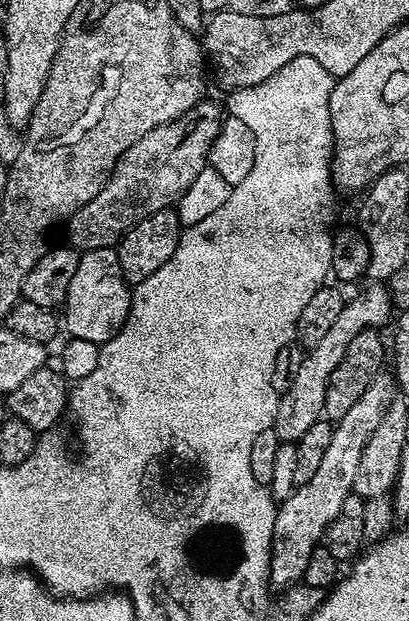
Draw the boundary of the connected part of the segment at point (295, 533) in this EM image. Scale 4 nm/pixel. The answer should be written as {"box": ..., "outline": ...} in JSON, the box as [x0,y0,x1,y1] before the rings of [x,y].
{"box":[267,374,393,590],"outline":[[[386,374],[375,376],[370,386],[366,386],[362,396],[358,398],[358,402],[354,402],[350,411],[335,421],[330,446],[326,446],[326,454],[310,482],[295,485],[291,494],[279,501],[274,518],[270,570],[267,572],[269,581],[277,589],[284,590],[303,581],[306,562],[310,562],[310,554],[314,554],[314,550],[321,547],[324,531],[328,529],[338,510],[342,510],[342,502],[346,502],[352,492],[354,478],[358,474],[358,462],[362,462],[362,450],[366,450],[370,434],[374,434],[374,430],[378,428],[385,408],[393,399],[393,377]]]}

